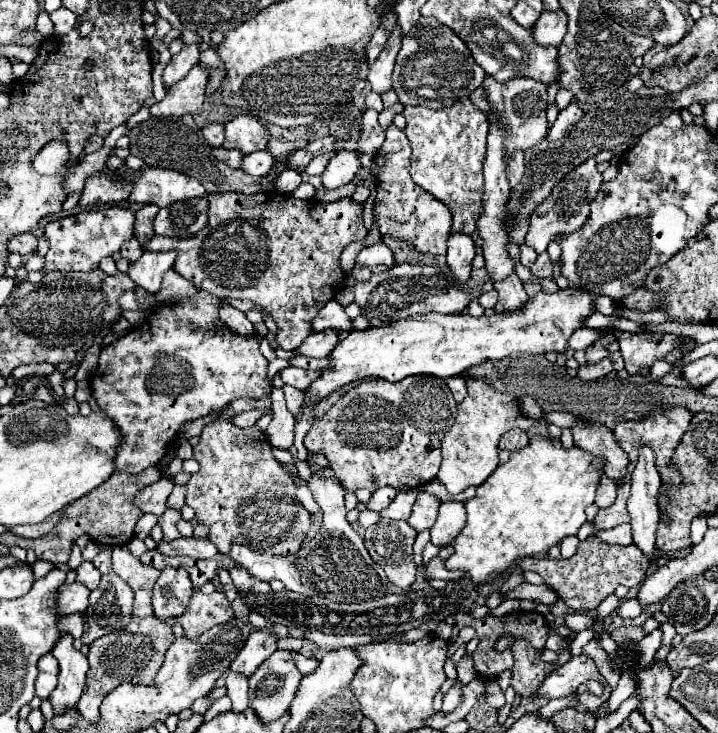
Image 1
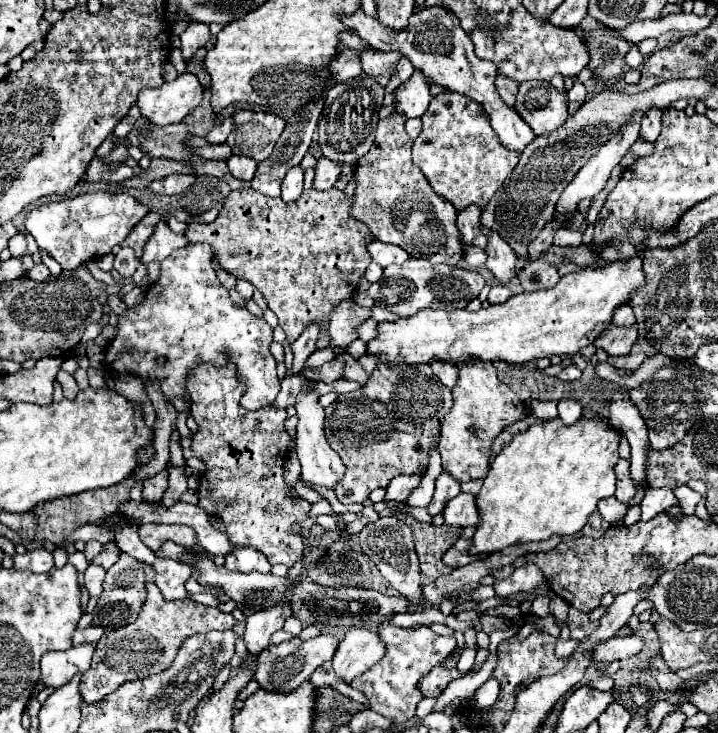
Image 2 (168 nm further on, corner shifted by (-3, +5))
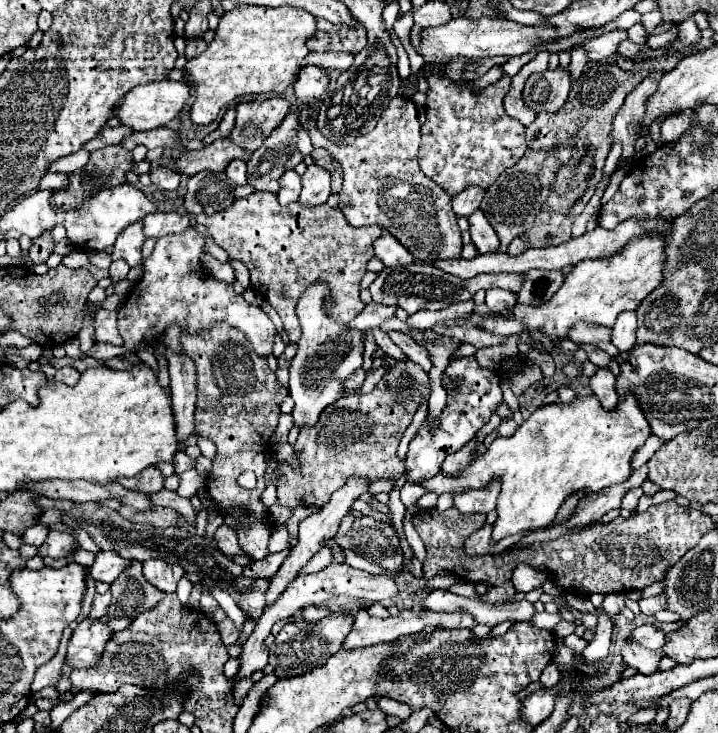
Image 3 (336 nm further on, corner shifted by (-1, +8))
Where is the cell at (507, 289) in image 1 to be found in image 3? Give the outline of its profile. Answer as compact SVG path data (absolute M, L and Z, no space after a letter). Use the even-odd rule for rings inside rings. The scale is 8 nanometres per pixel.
M474 212L468 220L470 220L472 244L478 248L478 252L480 254L496 252L500 248L500 240L498 240L494 228L490 226L490 222L486 220L486 216L482 212Z

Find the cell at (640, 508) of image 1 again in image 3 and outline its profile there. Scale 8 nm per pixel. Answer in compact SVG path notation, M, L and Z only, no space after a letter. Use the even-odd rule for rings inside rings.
M600 368L590 378L590 388L602 402L604 410L614 410L618 406L618 392L616 392L616 376L608 368Z

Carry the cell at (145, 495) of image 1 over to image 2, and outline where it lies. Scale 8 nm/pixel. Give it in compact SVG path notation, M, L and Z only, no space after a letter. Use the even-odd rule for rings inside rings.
M160 471L154 477L144 481L144 489L142 489L142 499L144 501L160 501L164 491L168 487L168 471Z

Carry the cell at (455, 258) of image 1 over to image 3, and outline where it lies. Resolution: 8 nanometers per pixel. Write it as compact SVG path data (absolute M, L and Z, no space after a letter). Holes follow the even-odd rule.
M468 186L462 194L452 198L452 206L456 216L470 216L480 208L480 202L484 198L484 190L478 186Z

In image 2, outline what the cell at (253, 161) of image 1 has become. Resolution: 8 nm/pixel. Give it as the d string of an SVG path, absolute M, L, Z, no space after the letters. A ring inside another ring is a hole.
M232 155L228 161L226 161L230 173L236 177L236 179L242 179L242 181L250 181L254 177L254 171L256 171L256 161L252 157L244 157L244 155Z

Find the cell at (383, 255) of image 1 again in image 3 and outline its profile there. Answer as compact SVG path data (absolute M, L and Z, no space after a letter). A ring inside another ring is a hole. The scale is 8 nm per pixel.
M382 234L374 242L374 256L382 260L384 266L404 266L414 262L412 254L392 234Z

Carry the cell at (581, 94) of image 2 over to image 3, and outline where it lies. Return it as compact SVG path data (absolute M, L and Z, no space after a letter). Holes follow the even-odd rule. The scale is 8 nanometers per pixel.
M574 48L574 50L572 50L572 62L570 62L570 66L568 66L570 82L572 82L572 84L576 84L576 82L578 82L578 78L580 78L580 74L582 74L582 70L584 70L584 64L586 64L586 62L588 62L588 58L586 58L584 50Z

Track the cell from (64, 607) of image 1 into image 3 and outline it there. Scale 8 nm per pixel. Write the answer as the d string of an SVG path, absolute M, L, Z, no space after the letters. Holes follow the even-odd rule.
M98 552L96 554L96 560L90 568L90 574L94 576L94 580L100 580L100 582L106 582L106 584L112 584L114 578L128 566L128 560L120 558L118 554L114 552Z

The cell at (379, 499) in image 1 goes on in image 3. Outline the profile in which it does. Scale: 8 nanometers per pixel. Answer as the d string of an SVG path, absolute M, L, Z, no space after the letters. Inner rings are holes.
M474 356L452 360L446 366L444 374L460 384L460 392L448 394L448 404L442 410L438 422L432 424L432 430L428 428L428 422L424 422L416 438L410 442L410 450L406 454L406 482L408 484L420 484L436 476L440 472L444 458L460 450L466 442L470 442L474 434L490 420L490 416L494 414L494 408L502 402L502 392L498 386L498 380L500 380L498 372L480 368Z

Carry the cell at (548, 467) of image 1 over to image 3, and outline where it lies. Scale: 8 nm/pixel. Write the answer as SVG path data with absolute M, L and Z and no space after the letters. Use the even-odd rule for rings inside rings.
M584 396L570 404L540 406L512 436L496 438L462 474L455 478L440 471L428 482L422 482L422 486L440 496L484 488L492 480L500 480L498 518L492 530L492 540L498 542L510 534L550 526L560 506L576 492L584 490L586 494L596 494L612 484L624 482L632 472L632 454L648 436L648 422L634 396L626 396L614 412L602 410L594 396Z

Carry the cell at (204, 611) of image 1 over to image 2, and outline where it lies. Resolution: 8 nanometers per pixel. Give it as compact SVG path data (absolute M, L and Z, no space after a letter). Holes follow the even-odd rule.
M144 563L142 567L146 573L146 587L148 587L146 603L134 625L112 631L98 641L94 659L92 659L96 663L92 663L92 667L86 673L82 673L82 679L80 679L80 695L84 697L86 703L100 701L127 681L156 675L168 669L186 637L192 637L196 633L208 633L208 631L226 631L226 629L232 629L236 623L232 613L222 613L216 607L204 607L190 599L166 601L158 591L158 587L154 585L154 573L152 573L154 569Z

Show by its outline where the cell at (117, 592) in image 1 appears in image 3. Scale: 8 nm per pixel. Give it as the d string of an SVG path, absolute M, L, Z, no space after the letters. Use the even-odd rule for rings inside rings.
M130 560L130 566L110 584L112 592L112 612L120 618L136 618L138 614L150 610L162 600L162 592L146 582L142 574L142 562Z

